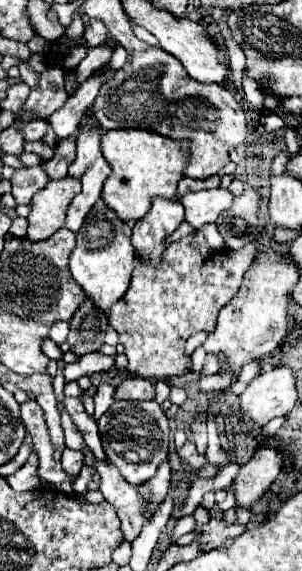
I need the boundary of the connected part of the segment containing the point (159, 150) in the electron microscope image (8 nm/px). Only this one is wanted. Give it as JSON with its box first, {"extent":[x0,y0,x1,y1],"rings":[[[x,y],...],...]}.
{"extent":[102,129,190,221],"rings":[[[112,129],[102,137],[102,155],[106,155],[112,167],[102,189],[106,205],[114,209],[122,221],[138,221],[150,211],[156,197],[172,199],[176,195],[178,181],[184,177],[184,169],[190,161],[190,143],[146,129]]]}

